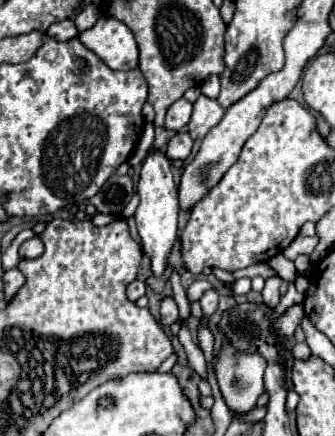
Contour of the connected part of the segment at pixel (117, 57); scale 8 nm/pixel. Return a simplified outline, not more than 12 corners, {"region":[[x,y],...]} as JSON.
{"region":[[101,17],[79,39],[111,69],[131,71],[139,49],[131,29]]}

